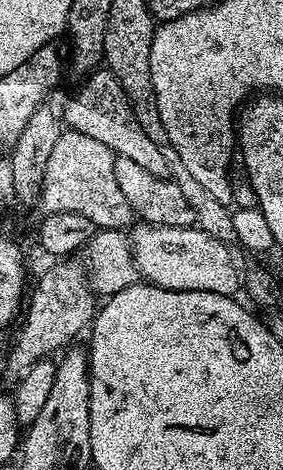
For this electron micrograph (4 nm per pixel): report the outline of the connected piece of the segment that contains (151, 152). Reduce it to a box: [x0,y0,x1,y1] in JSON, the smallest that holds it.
[65,68,167,178]

